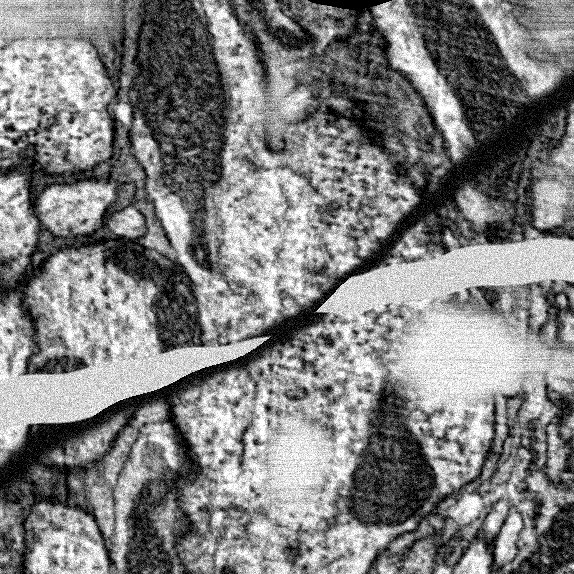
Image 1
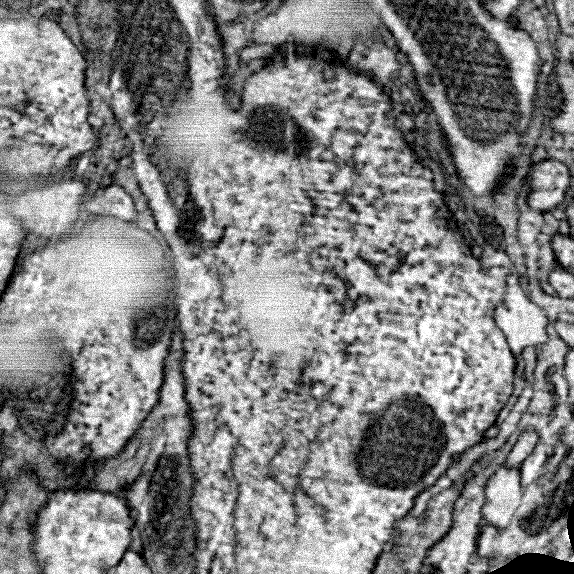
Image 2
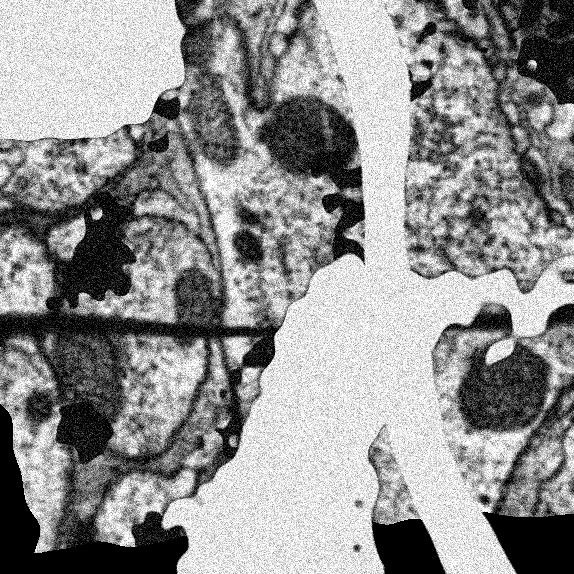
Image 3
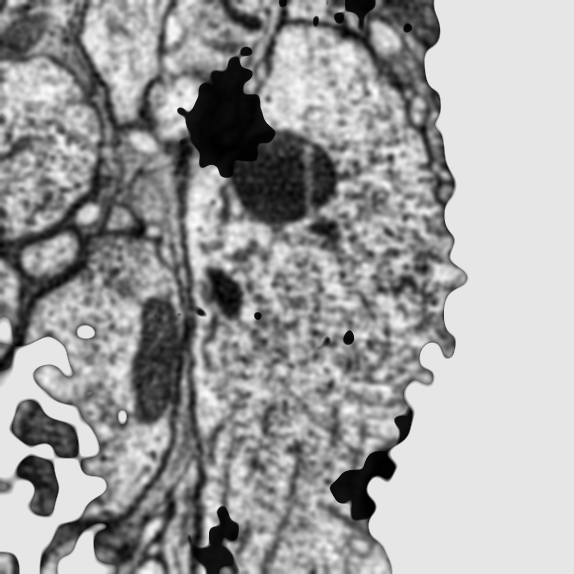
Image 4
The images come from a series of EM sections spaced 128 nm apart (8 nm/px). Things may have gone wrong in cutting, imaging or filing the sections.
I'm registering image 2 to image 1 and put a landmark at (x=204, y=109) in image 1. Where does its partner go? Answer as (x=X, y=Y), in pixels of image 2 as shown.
(x=177, y=75)

